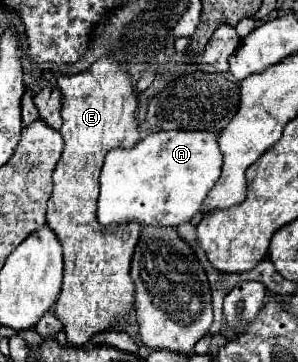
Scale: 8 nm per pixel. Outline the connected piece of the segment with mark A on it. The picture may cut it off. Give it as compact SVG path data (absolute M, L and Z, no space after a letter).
M153 132L131 148L115 148L101 170L99 224L103 228L137 222L141 226L179 226L191 222L221 176L223 156L211 132Z

